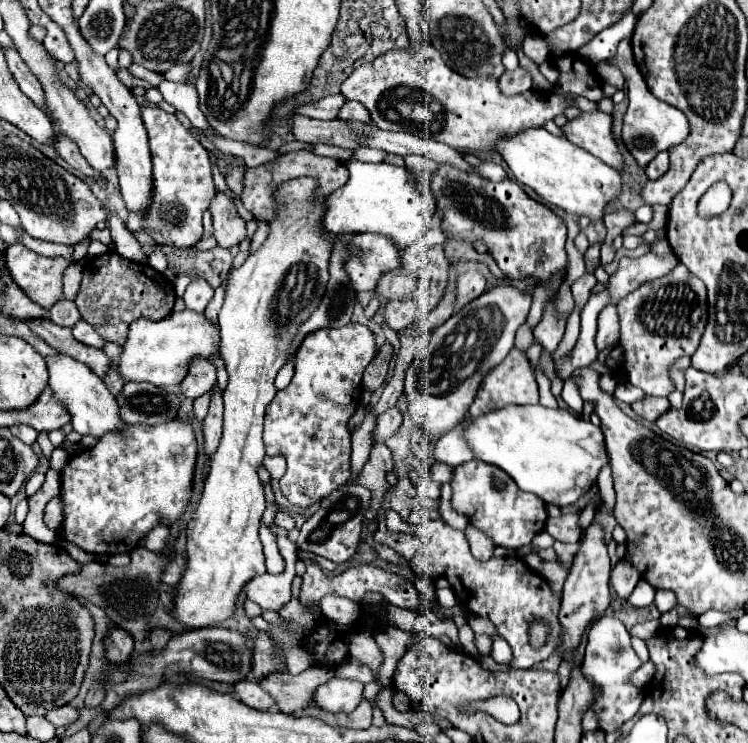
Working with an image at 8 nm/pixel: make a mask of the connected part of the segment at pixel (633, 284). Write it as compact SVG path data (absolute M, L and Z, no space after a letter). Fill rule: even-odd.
M649 251L639 259L621 257L617 273L607 283L607 289L611 291L611 303L619 303L627 293L635 291L639 285L671 273L677 263L679 259L675 259L673 253L655 255Z

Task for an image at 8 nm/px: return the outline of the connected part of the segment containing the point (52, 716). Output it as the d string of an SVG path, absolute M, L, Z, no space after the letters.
M65 705L61 709L55 709L55 711L49 711L49 715L45 715L55 727L63 727L63 725L71 725L77 721L79 717L79 711L73 707L73 705Z

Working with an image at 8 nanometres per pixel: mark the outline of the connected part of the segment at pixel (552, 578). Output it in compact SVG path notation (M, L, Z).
M543 561L539 573L551 583L551 589L553 589L555 593L561 593L563 583L565 583L565 577L567 577L567 571L565 571L561 565L551 563L551 561Z

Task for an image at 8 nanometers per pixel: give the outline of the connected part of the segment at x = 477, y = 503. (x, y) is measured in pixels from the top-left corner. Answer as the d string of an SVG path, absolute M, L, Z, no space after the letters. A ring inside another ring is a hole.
M477 459L463 463L455 467L451 487L453 487L453 507L459 513L467 515L467 519L475 527L485 531L501 547L521 549L527 543L531 543L531 539L539 531L545 529L547 521L545 503L537 495L521 491L515 485L515 481L495 465L487 465Z

